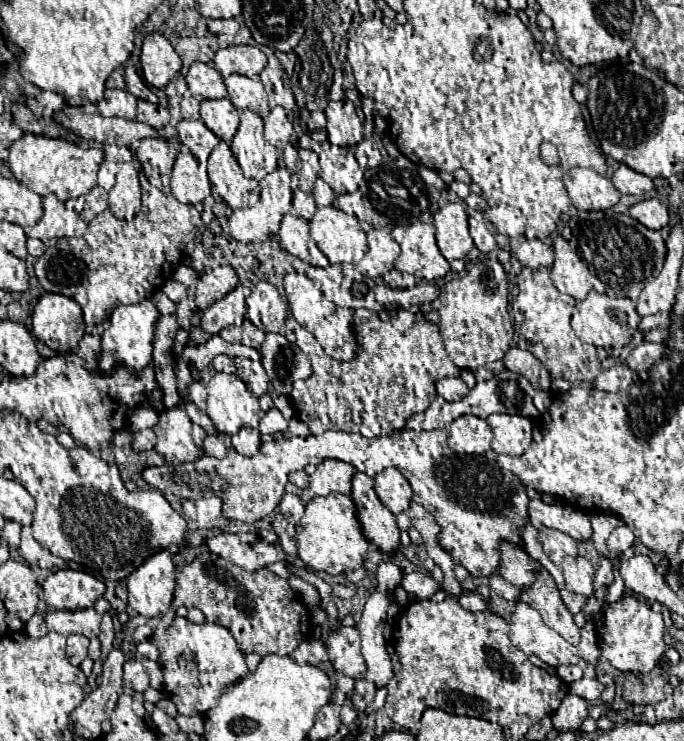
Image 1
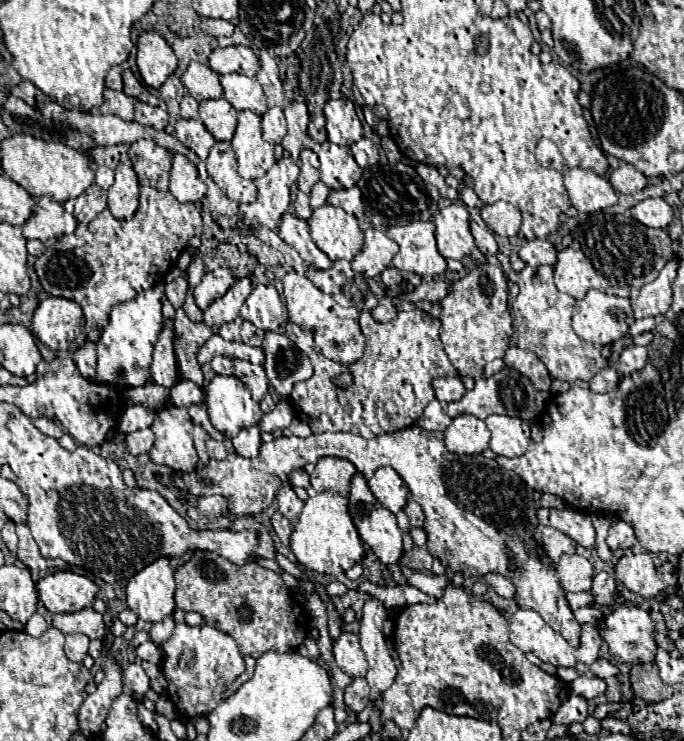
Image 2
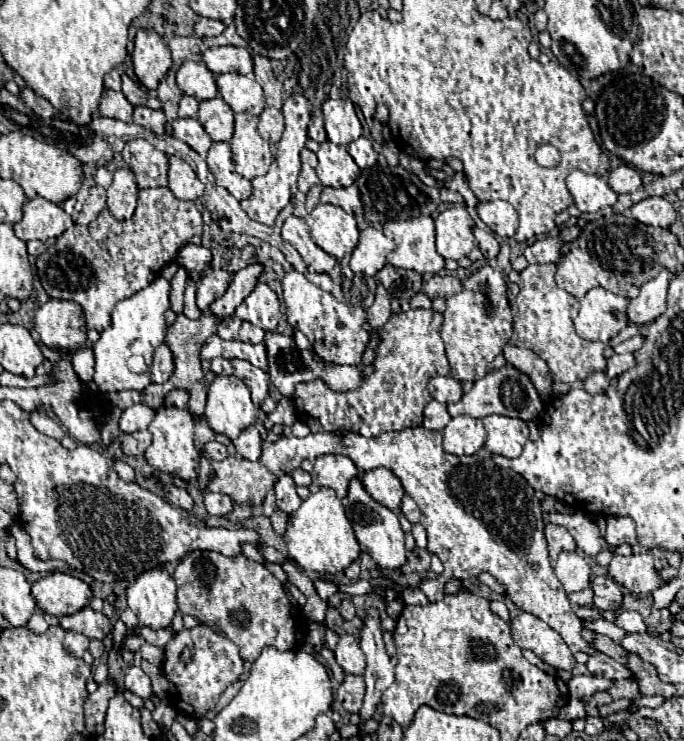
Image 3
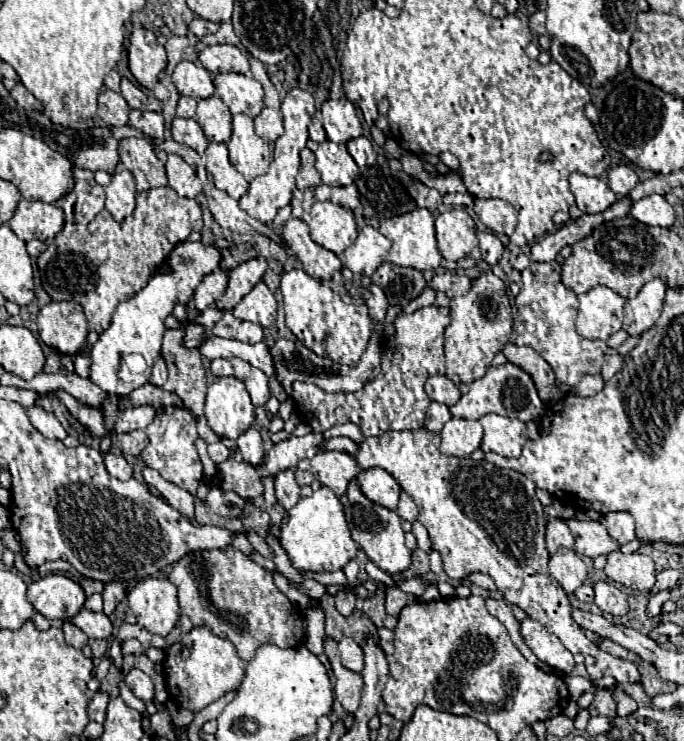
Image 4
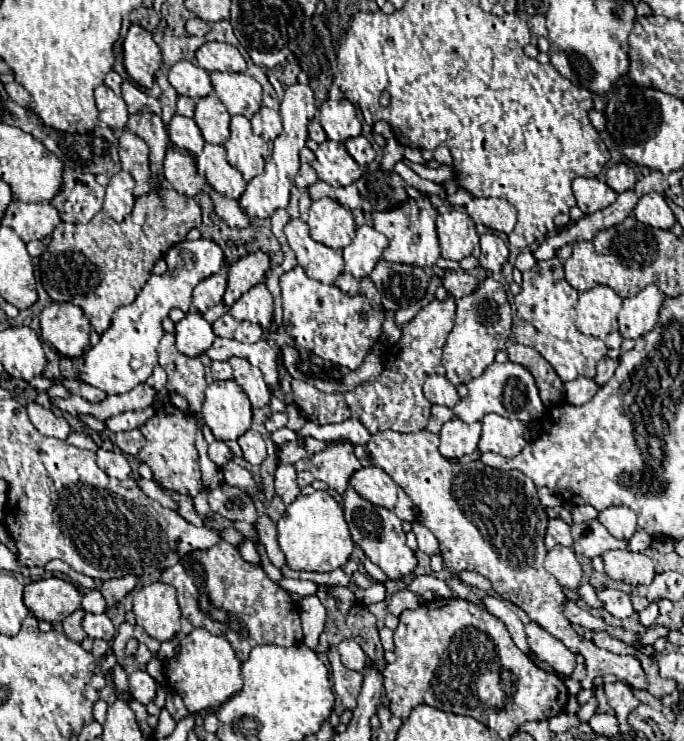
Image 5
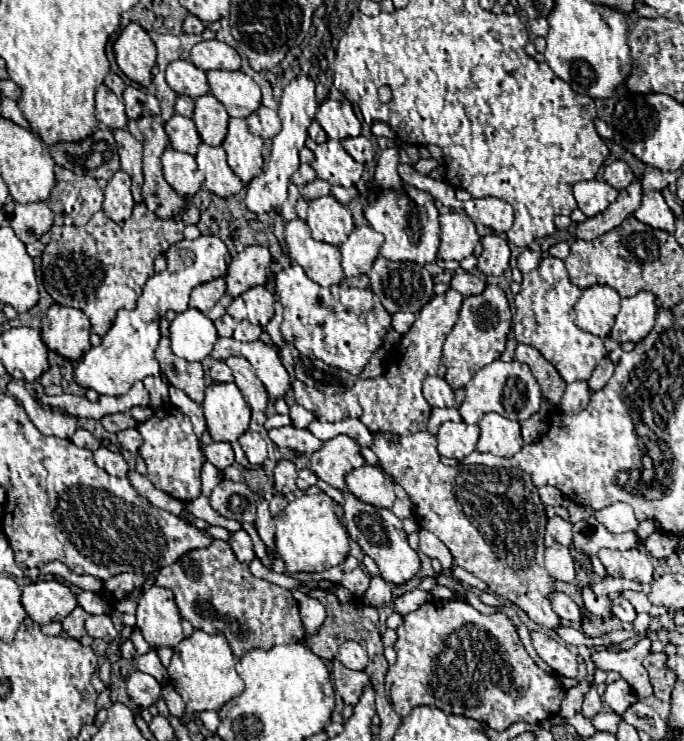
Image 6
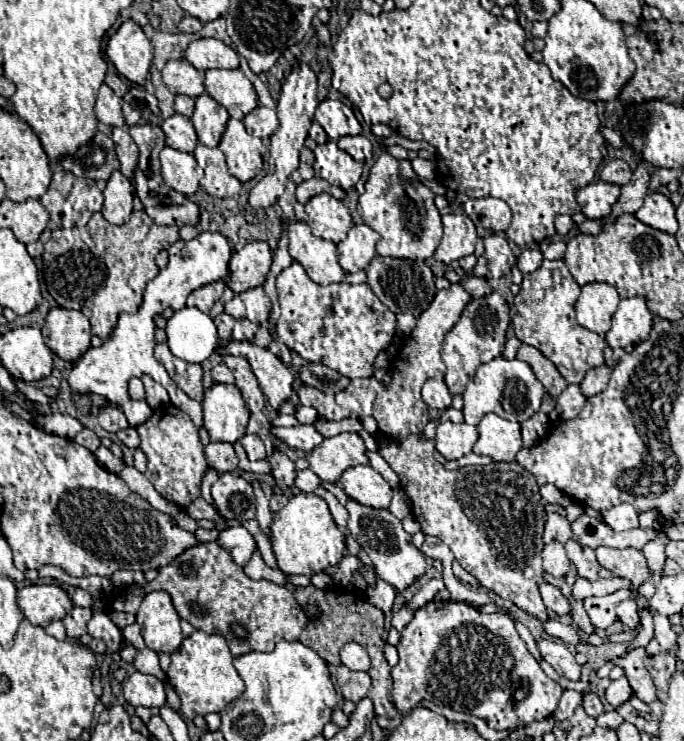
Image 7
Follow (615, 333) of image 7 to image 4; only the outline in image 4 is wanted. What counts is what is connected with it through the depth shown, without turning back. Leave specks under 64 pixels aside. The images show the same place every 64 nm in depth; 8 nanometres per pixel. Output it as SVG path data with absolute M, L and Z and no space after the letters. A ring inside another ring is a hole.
M654 278L644 284L640 294L632 300L626 300L624 304L624 322L622 330L626 330L630 336L640 336L646 332L662 312L666 286L660 278Z

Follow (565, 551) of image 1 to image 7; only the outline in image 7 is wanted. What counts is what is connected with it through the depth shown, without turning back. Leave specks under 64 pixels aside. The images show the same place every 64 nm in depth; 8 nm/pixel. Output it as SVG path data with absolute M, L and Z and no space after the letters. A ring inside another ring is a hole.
M548 514L546 528L544 528L544 542L548 544L552 540L558 540L560 544L566 544L570 538L572 538L570 522L560 514Z

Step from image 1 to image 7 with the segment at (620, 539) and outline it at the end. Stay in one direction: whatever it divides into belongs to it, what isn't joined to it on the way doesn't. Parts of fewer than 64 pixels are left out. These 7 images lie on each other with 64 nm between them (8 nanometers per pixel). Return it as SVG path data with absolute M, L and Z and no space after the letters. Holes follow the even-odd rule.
M618 504L614 506L612 510L600 514L600 512L594 512L594 509L590 507L584 507L584 511L589 516L602 516L604 522L616 530L616 532L622 532L622 530L630 530L630 528L636 528L638 526L638 514L636 510L632 508L632 504Z

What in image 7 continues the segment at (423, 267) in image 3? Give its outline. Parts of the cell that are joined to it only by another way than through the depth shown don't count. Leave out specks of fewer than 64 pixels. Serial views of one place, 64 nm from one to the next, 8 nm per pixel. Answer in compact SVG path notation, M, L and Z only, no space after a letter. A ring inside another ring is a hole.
M380 154L380 158L370 168L364 192L358 198L358 216L372 230L380 232L376 252L380 256L428 260L442 238L440 212L434 204L434 192L422 182L416 184L400 174L400 164L390 154Z

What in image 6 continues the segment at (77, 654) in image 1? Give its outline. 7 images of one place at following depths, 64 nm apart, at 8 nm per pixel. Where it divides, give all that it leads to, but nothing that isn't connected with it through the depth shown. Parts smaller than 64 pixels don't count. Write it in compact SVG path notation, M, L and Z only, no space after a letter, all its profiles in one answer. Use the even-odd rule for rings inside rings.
M77 606L71 613L70 616L64 618L62 626L64 626L64 632L76 640L80 640L82 636L86 635L85 621L89 614L82 608Z

